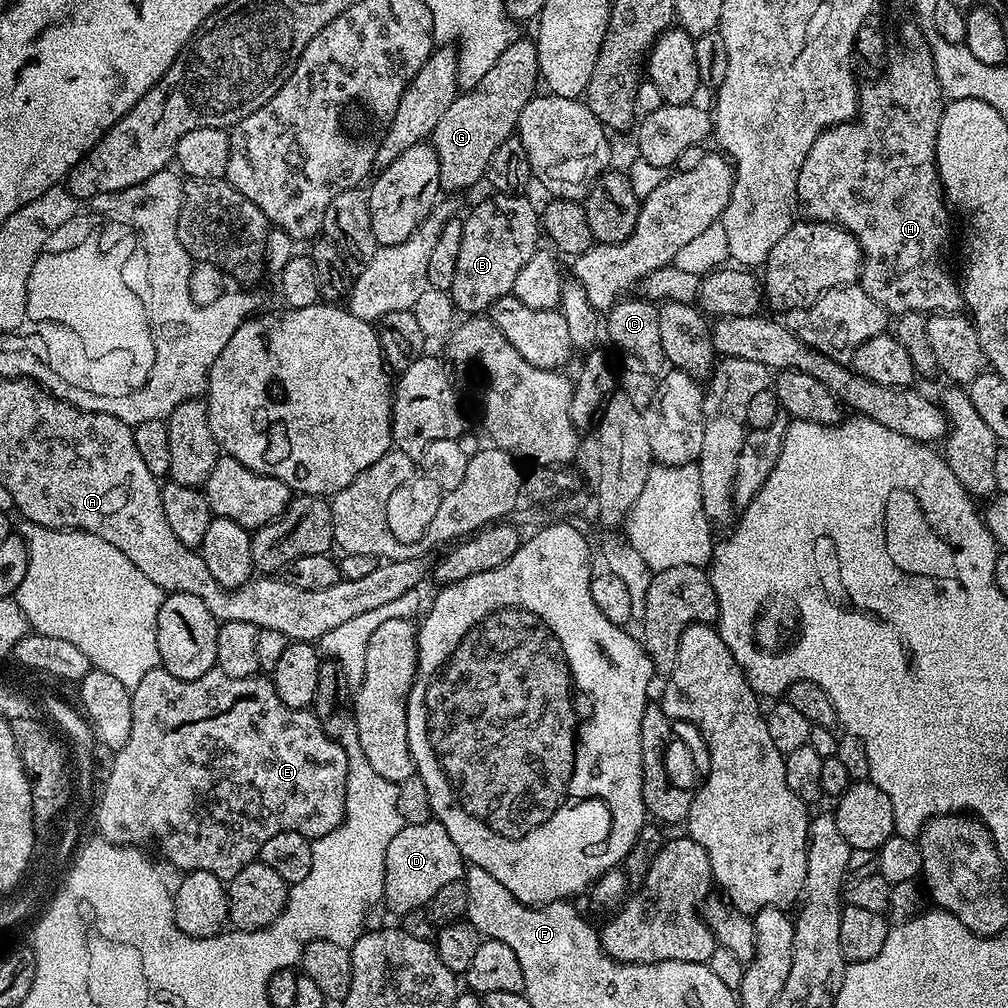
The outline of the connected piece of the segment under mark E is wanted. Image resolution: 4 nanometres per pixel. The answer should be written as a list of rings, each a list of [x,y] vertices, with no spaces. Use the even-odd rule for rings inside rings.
[[[158,666],[154,670],[150,670],[150,674],[146,674],[146,678],[142,678],[142,682],[138,682],[138,686],[132,689],[132,713],[134,714],[134,722],[130,722],[130,738],[126,741],[126,746],[122,746],[114,752],[110,760],[108,773],[111,775],[108,788],[108,795],[104,799],[103,808],[101,808],[100,819],[96,823],[103,825],[104,832],[107,833],[112,840],[141,840],[147,839],[160,843],[160,852],[173,864],[176,868],[181,868],[181,873],[197,872],[198,870],[206,870],[210,874],[214,874],[219,880],[225,882],[232,880],[234,874],[238,874],[238,870],[242,870],[246,865],[253,863],[259,857],[262,846],[266,846],[269,838],[274,838],[274,834],[282,834],[283,832],[297,832],[309,838],[325,836],[330,834],[330,830],[334,830],[342,821],[344,821],[344,811],[346,810],[346,778],[348,777],[348,755],[344,747],[340,745],[339,739],[335,736],[328,736],[326,730],[322,730],[322,726],[318,722],[315,711],[305,710],[303,708],[291,708],[286,706],[286,702],[282,702],[282,698],[278,698],[276,687],[272,685],[271,679],[267,675],[257,674],[255,676],[247,676],[246,678],[230,678],[226,674],[222,674],[219,670],[213,670],[202,674],[202,678],[194,678],[193,680],[183,680],[182,678],[174,678],[174,674],[170,674],[163,666]]]

